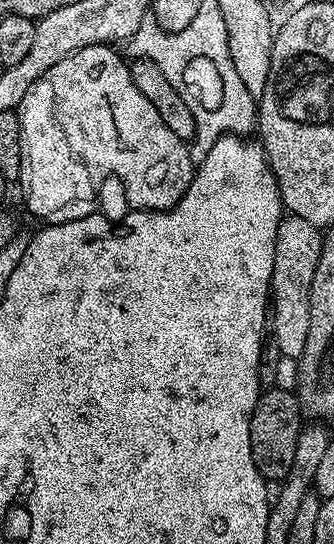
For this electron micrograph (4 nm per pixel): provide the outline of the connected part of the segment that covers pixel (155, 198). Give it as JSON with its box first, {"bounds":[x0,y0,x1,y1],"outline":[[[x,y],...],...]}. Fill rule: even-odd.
{"bounds":[18,44,194,225],"outline":[[[91,44],[82,50],[73,52],[72,55],[62,58],[62,62],[58,62],[50,70],[46,70],[46,74],[42,74],[42,78],[38,78],[38,82],[34,82],[34,86],[30,86],[30,90],[26,90],[26,98],[22,98],[18,109],[20,117],[20,145],[22,146],[22,162],[20,163],[18,185],[20,184],[20,192],[24,195],[25,206],[38,219],[44,220],[40,222],[43,222],[45,225],[64,224],[67,220],[76,220],[79,216],[93,211],[92,203],[96,200],[96,184],[92,181],[92,172],[88,167],[101,168],[104,172],[113,172],[120,179],[120,184],[124,187],[124,196],[132,203],[131,207],[146,212],[164,212],[167,208],[173,208],[182,198],[182,194],[186,194],[186,190],[190,186],[194,165],[189,145],[185,141],[180,140],[178,134],[174,134],[174,130],[170,130],[170,126],[166,126],[166,122],[162,122],[162,118],[158,114],[158,110],[154,110],[150,98],[146,98],[146,94],[142,94],[142,90],[138,90],[138,86],[134,86],[131,67],[126,63],[125,57],[123,55],[120,57],[116,51],[115,47],[106,44]],[[111,124],[124,124],[124,145],[121,148],[116,145],[120,140],[119,134],[114,129],[108,128]]]}

